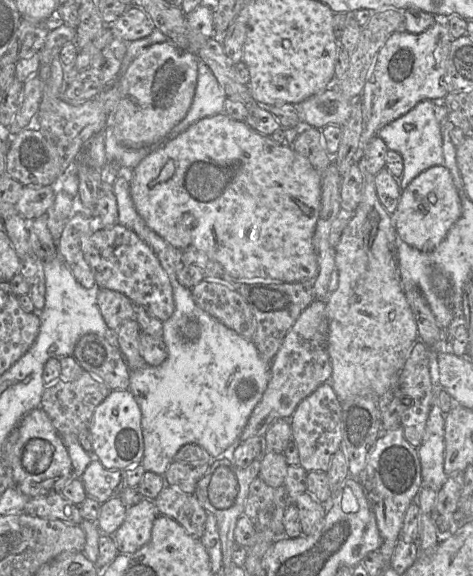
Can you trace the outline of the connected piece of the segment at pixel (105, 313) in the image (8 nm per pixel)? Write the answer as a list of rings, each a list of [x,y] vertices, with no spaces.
[[[99,289],[97,305],[107,326],[115,332],[121,324],[135,318],[135,305],[121,292]]]

